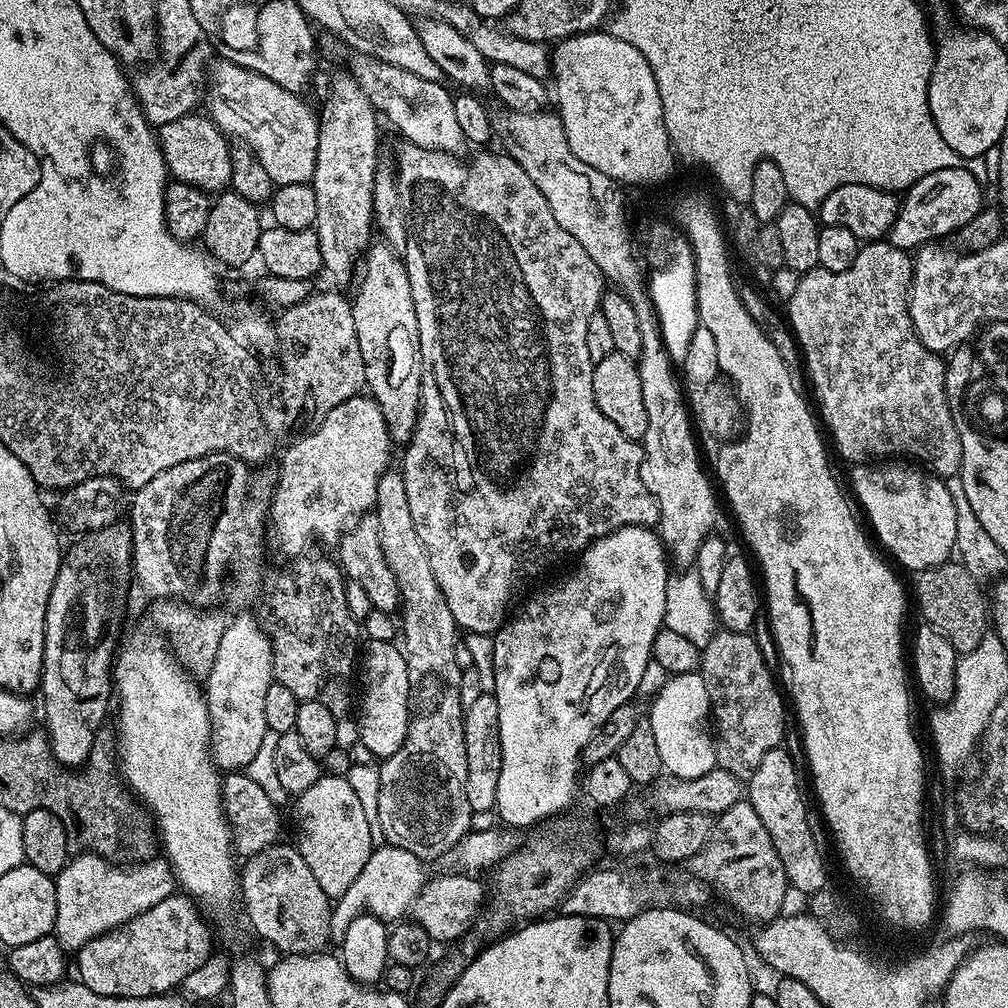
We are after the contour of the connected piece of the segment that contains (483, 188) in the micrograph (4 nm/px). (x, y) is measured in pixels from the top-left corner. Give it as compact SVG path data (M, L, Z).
M403 141L401 145L396 161L396 184L401 193L406 194L408 217L408 241L402 259L410 278L414 310L418 314L420 353L429 353L436 375L449 395L452 424L456 424L456 436L464 440L464 462L468 476L464 484L468 484L468 492L472 492L472 496L464 496L464 500L448 500L448 504L444 504L444 484L436 484L436 473L403 472L406 506L410 508L410 518L414 522L416 536L424 547L430 570L450 606L450 614L454 614L457 629L465 633L492 636L509 615L508 603L516 588L526 587L551 564L567 556L575 557L593 540L614 530L626 526L647 528L659 525L660 511L640 477L640 467L644 464L643 447L637 441L626 438L626 434L622 434L622 430L618 430L618 426L614 426L614 422L610 422L610 418L598 410L598 402L594 402L593 363L586 347L586 326L590 326L590 318L601 307L601 297L606 292L604 271L594 262L594 258L590 258L590 254L586 254L586 250L582 250L574 234L558 226L554 214L550 214L550 206L542 190L534 186L530 174L522 170L513 156L495 156L492 152L484 152L488 150L480 150L468 165L464 165L459 164L455 155L446 152L422 149L408 141Z

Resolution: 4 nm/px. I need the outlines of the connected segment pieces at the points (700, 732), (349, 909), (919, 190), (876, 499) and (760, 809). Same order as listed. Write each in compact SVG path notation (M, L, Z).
M699 671L669 675L659 692L651 697L652 713L646 716L654 730L654 742L658 742L660 767L668 776L699 778L711 768L717 767L714 732L710 727L710 698L706 694L706 682Z
M385 843L383 847L373 847L369 861L362 868L362 872L354 879L354 882L350 883L349 889L332 904L330 937L333 941L343 940L346 926L350 926L354 918L365 914L376 916L385 922L403 921L413 901L416 900L416 895L424 889L425 861L410 854L410 850L395 848L393 844Z
M964 166L926 174L926 178L903 193L894 226L886 237L888 243L896 248L915 250L944 238L940 236L959 233L984 207L982 188L976 179L977 173L969 172Z
M860 462L852 472L852 488L876 531L876 536L892 551L891 559L904 568L923 570L945 563L956 547L958 522L954 514L954 498L950 498L947 483L941 477L916 466L903 468L900 462Z
M781 746L770 750L762 762L758 762L758 770L747 777L746 799L754 806L758 818L762 818L762 826L766 826L766 834L770 834L770 842L774 842L774 850L778 850L778 858L782 862L782 870L786 870L786 878L793 889L803 894L819 892L825 887L828 872L824 869L824 856L816 845L816 836L812 833L812 824L808 821L808 808L804 805L804 792L800 789L800 776L796 773L796 764Z

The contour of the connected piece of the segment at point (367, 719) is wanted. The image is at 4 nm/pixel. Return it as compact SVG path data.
M392 640L367 641L368 649L362 652L362 667L358 676L364 679L364 697L359 697L360 721L356 728L360 731L358 740L365 745L375 758L393 756L404 747L404 739L408 733L408 717L410 715L410 674L408 673L408 657L399 647L395 648Z

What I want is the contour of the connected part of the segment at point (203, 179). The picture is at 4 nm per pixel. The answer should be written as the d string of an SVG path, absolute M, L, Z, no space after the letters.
M193 114L174 118L174 122L159 125L158 139L168 175L173 181L198 188L205 194L219 194L231 185L230 140L210 116Z

